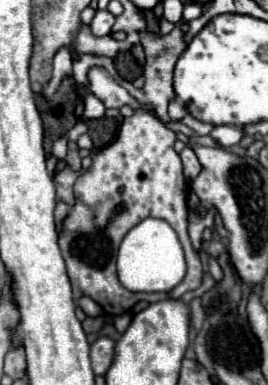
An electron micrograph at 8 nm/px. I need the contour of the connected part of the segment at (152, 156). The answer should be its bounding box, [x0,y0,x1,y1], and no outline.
[59,67,203,317]

